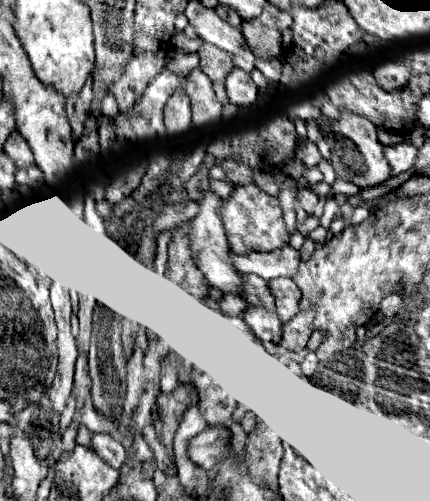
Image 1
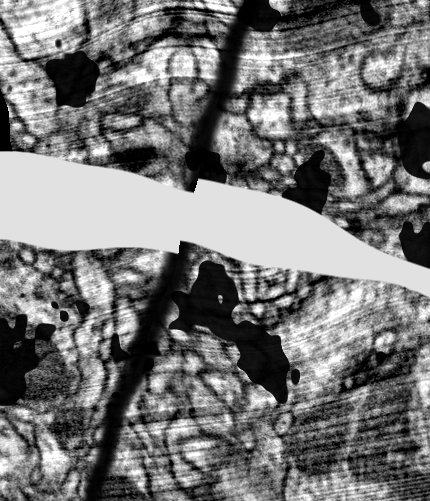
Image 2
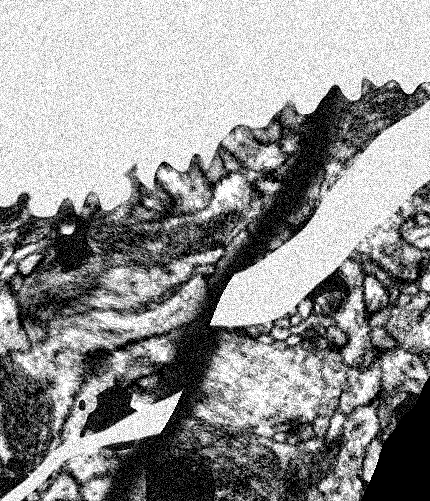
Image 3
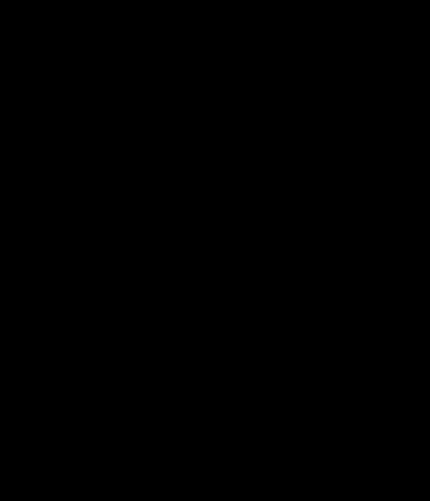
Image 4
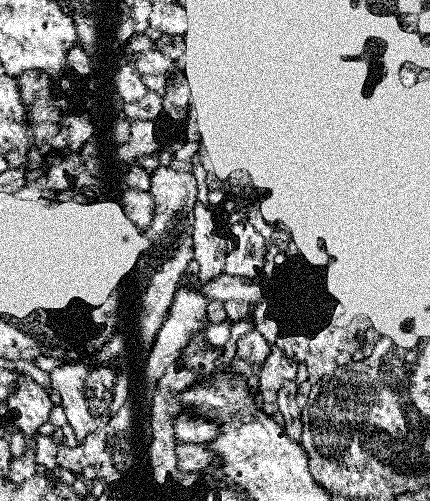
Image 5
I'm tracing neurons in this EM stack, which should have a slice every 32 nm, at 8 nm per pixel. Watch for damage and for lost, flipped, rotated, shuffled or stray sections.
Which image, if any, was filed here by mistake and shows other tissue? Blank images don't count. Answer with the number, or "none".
none

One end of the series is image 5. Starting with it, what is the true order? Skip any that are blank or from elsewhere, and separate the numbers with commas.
5, 3, 2, 1

